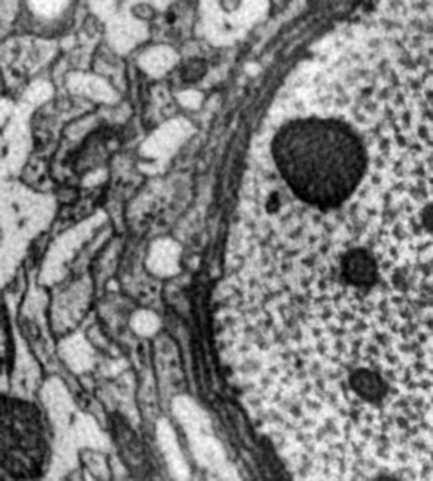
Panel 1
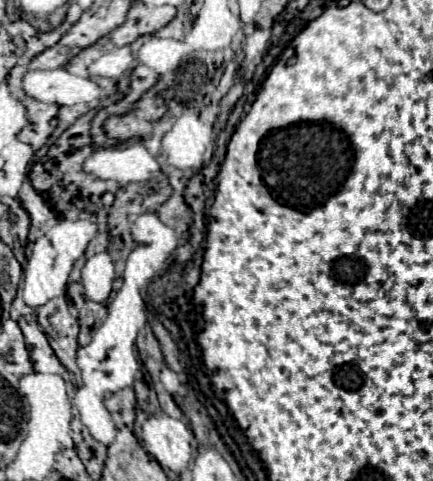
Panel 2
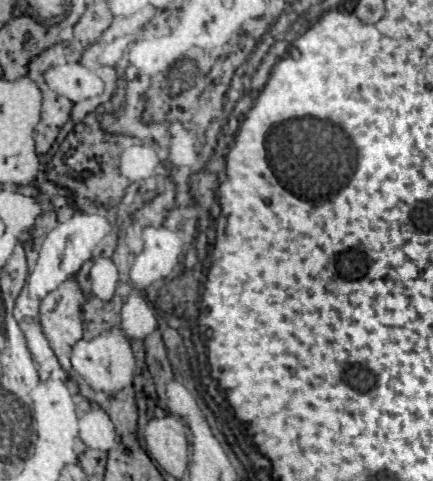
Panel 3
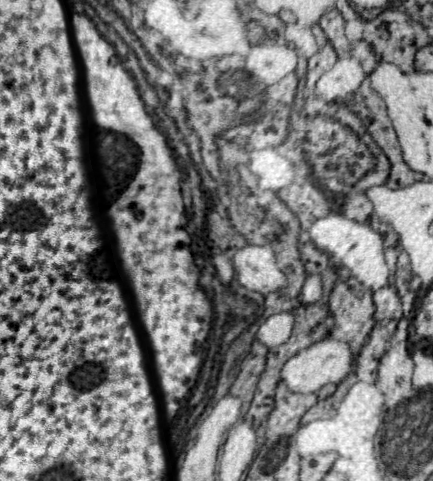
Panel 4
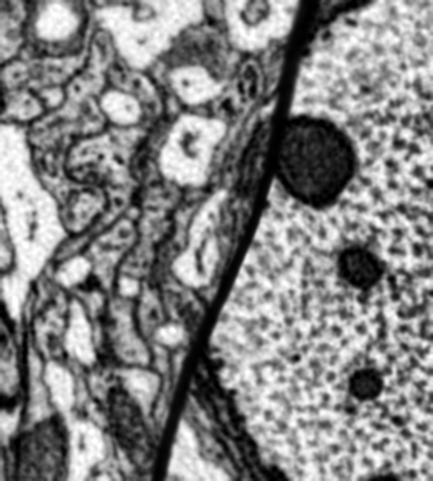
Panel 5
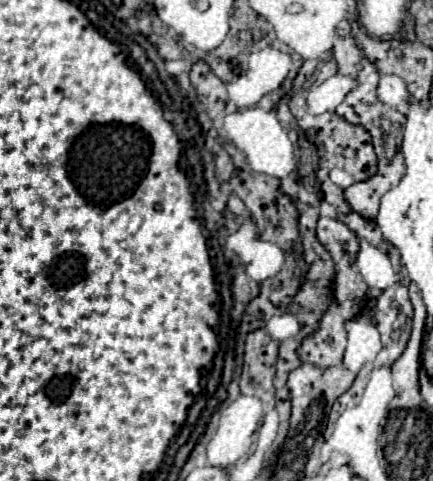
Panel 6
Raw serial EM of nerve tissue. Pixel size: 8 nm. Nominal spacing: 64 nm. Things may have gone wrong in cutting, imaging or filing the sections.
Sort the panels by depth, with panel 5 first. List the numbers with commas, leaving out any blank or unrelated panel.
5, 6, 1, 4, 3, 2

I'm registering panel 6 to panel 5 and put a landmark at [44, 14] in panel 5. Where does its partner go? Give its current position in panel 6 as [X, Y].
[392, 6]

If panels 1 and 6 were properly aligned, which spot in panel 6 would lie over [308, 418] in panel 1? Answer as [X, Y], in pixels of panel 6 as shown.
[124, 418]

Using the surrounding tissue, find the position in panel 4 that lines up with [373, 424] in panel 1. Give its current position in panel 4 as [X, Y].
[75, 416]

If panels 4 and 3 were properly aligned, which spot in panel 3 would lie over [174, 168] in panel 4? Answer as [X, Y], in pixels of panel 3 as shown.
[237, 157]

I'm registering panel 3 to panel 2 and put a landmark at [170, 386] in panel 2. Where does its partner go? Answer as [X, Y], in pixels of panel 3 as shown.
[171, 385]

